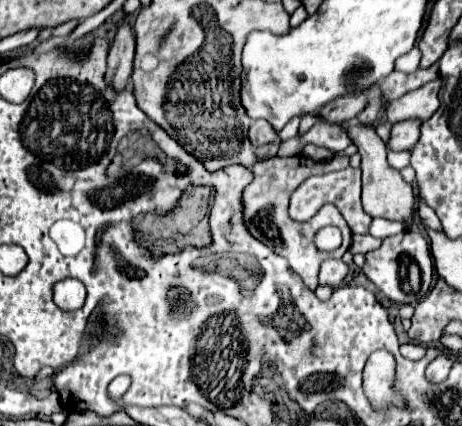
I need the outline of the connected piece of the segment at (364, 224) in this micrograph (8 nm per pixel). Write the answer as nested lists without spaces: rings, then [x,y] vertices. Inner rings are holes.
[[[346,168],[340,172],[312,176],[312,178],[304,180],[294,190],[294,194],[290,198],[290,218],[298,220],[298,222],[310,220],[326,202],[334,204],[342,212],[342,216],[348,220],[348,226],[354,234],[366,234],[368,232],[372,218],[362,210],[362,204],[360,204],[360,170],[358,168]]]

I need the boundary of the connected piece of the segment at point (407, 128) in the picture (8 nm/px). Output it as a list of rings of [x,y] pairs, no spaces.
[[[404,120],[404,122],[398,122],[392,126],[390,130],[390,140],[386,142],[386,146],[394,152],[402,152],[402,150],[410,150],[416,140],[418,140],[418,120]]]

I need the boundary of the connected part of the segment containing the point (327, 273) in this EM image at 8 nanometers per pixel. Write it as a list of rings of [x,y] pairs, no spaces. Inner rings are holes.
[[[326,260],[320,266],[320,274],[318,274],[318,284],[320,286],[340,286],[342,280],[348,274],[348,266],[342,260]]]

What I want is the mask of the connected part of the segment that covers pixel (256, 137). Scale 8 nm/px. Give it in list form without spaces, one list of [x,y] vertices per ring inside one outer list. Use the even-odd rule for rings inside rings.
[[[256,120],[250,128],[250,142],[254,146],[262,146],[262,144],[270,144],[270,142],[276,142],[278,140],[278,134],[270,128],[268,122],[264,120]]]

